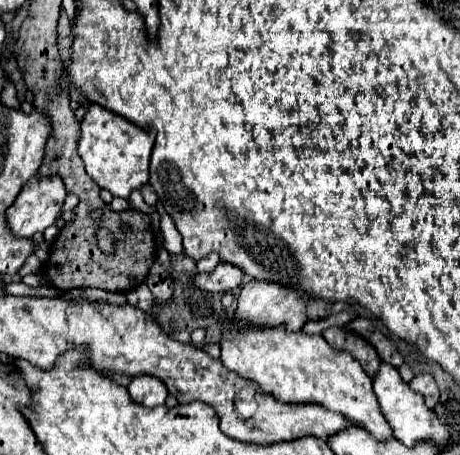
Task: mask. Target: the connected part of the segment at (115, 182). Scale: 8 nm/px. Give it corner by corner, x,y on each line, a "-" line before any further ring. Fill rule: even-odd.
90,103
84,119
80,121
78,153
86,165
88,175
102,189
108,189
116,197
128,197
132,189
140,189
148,181
148,163
154,139
154,131
144,131
122,115
116,115
102,105

